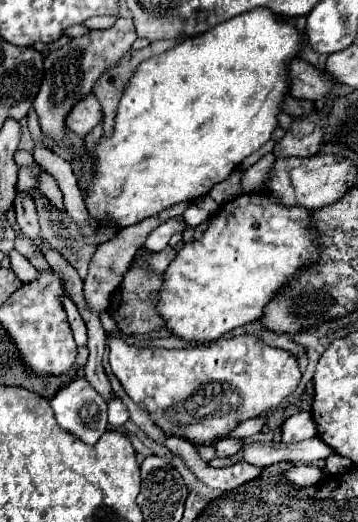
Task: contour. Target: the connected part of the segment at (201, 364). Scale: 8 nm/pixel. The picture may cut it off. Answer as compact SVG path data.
M107 333L107 341L111 369L125 393L151 415L165 437L181 437L193 445L213 445L227 437L239 423L279 407L301 383L297 359L285 349L269 347L255 335L219 339L211 347L201 349L137 349L125 343L117 333Z

